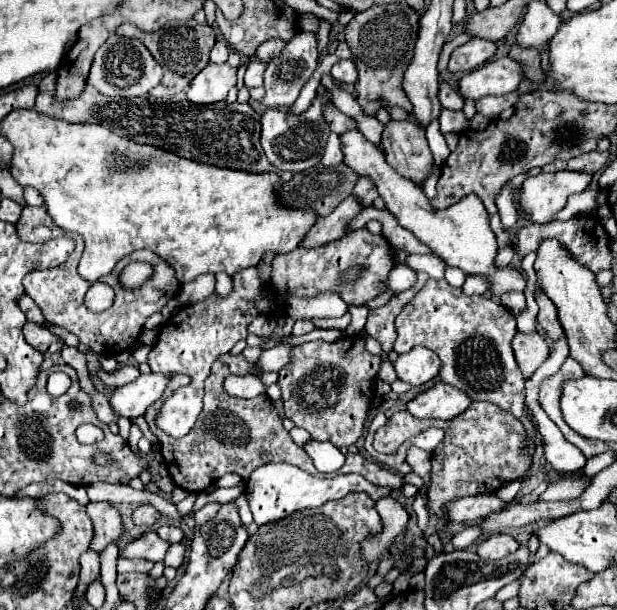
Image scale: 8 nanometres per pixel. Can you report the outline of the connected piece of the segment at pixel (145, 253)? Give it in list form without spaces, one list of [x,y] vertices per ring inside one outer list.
[[[75,238],[75,250],[71,252],[71,256],[65,264],[49,268],[49,270],[37,270],[37,272],[27,274],[23,286],[25,286],[25,294],[29,294],[35,300],[35,304],[41,308],[47,322],[53,322],[55,326],[65,328],[67,332],[75,334],[81,344],[85,344],[91,352],[95,352],[99,356],[117,356],[119,352],[123,352],[123,350],[131,348],[133,344],[137,344],[139,342],[137,338],[143,332],[145,320],[149,316],[153,316],[155,312],[161,312],[161,308],[171,298],[175,298],[179,288],[181,288],[181,284],[175,276],[175,270],[163,258],[157,258],[151,250],[137,250],[135,260],[149,262],[153,266],[153,276],[147,280],[147,286],[141,286],[141,288],[135,288],[135,290],[123,290],[119,286],[117,278],[119,278],[121,270],[133,261],[134,255],[132,253],[124,257],[113,268],[111,274],[101,278],[101,282],[109,284],[115,290],[113,306],[109,308],[109,312],[95,314],[95,312],[89,312],[83,306],[83,298],[85,298],[85,292],[89,290],[89,282],[85,278],[81,278],[79,272],[77,272],[79,258],[81,258],[81,238]]]

